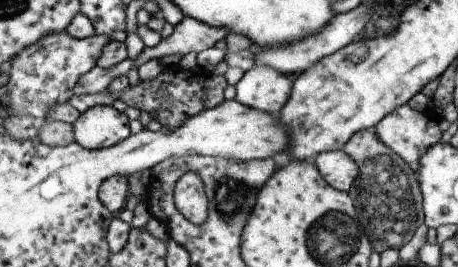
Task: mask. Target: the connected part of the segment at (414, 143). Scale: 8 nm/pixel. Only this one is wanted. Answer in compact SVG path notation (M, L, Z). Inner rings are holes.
M404 104L398 109L393 109L386 117L383 117L372 128L372 132L387 149L391 149L395 155L399 155L407 163L407 166L415 172L417 171L417 161L425 153L425 149L441 138L442 133L438 127L440 120L441 117L435 116L432 109L421 113L421 111L409 109Z

